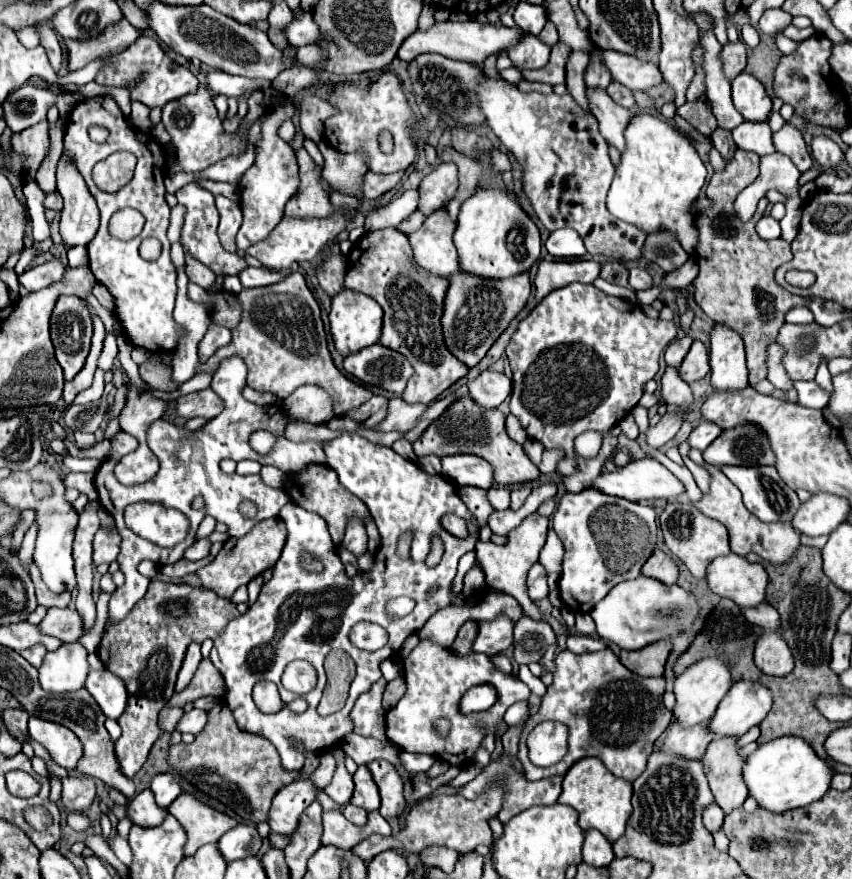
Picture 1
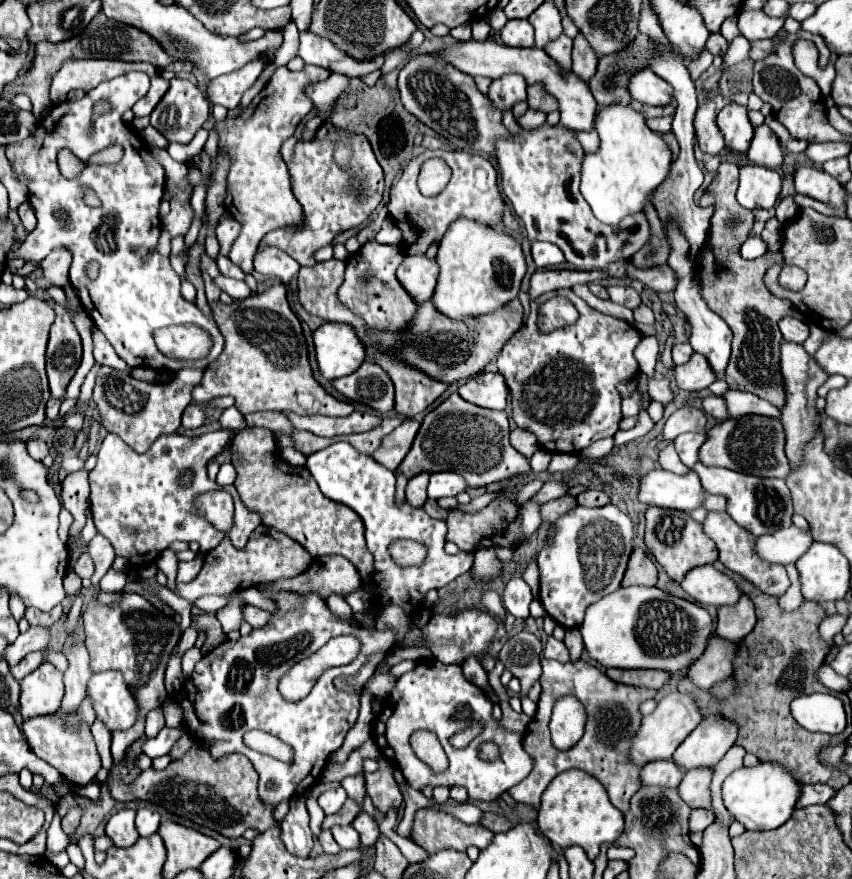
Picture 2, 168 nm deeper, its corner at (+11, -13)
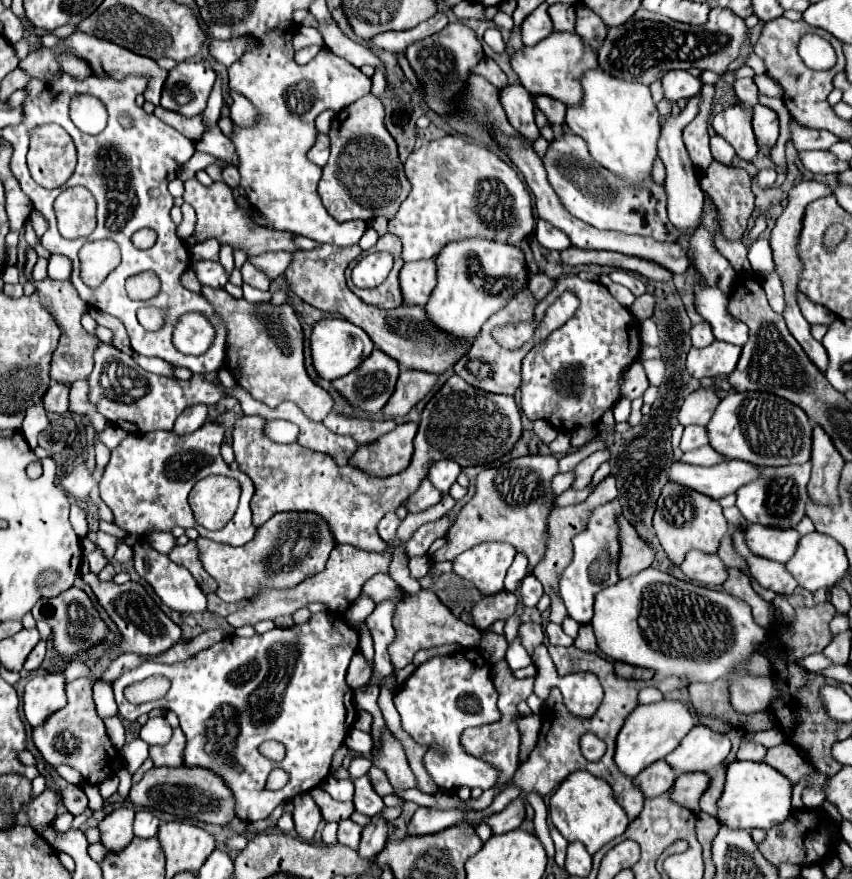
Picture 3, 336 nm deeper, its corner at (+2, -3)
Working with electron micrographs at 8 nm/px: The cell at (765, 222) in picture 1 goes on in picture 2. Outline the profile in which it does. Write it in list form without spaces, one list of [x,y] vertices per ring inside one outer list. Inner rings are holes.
[[[749,236],[743,246],[741,246],[741,256],[745,260],[753,260],[753,258],[759,258],[767,252],[767,242],[761,238],[761,236]]]

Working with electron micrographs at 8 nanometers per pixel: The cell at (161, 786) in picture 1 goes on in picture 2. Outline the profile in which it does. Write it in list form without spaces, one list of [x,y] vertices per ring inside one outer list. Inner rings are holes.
[[[141,808],[141,810],[137,810],[137,832],[139,832],[139,836],[151,836],[151,834],[155,834],[157,832],[157,828],[159,828],[159,818],[161,818],[161,814],[157,812],[157,810],[153,810],[153,808]]]

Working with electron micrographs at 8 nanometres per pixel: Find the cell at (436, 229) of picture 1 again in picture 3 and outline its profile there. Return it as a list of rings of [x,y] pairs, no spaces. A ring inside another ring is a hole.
[[[434,260],[408,262],[400,270],[400,292],[404,306],[426,306],[436,282]]]

